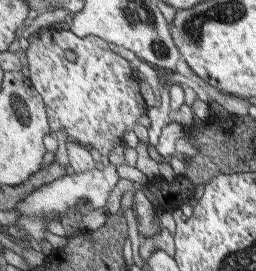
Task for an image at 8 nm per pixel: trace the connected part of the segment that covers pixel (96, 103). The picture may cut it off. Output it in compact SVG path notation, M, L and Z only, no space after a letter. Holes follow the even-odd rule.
M45 28L42 32L30 36L30 47L26 50L29 56L31 79L35 87L43 94L49 107L49 119L54 132L67 132L74 143L93 149L107 156L116 144L122 144L126 130L133 130L140 116L146 114L146 104L140 94L138 78L134 70L122 56L114 54L108 42L96 36L82 38L71 29L59 31ZM68 50L78 54L76 61L68 58Z

